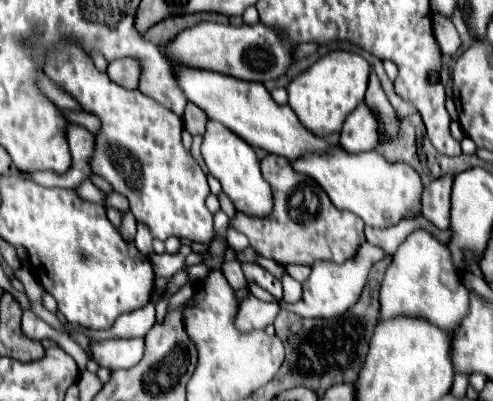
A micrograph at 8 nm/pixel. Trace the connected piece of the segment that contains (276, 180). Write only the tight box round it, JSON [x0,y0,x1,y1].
[231,154,365,266]

